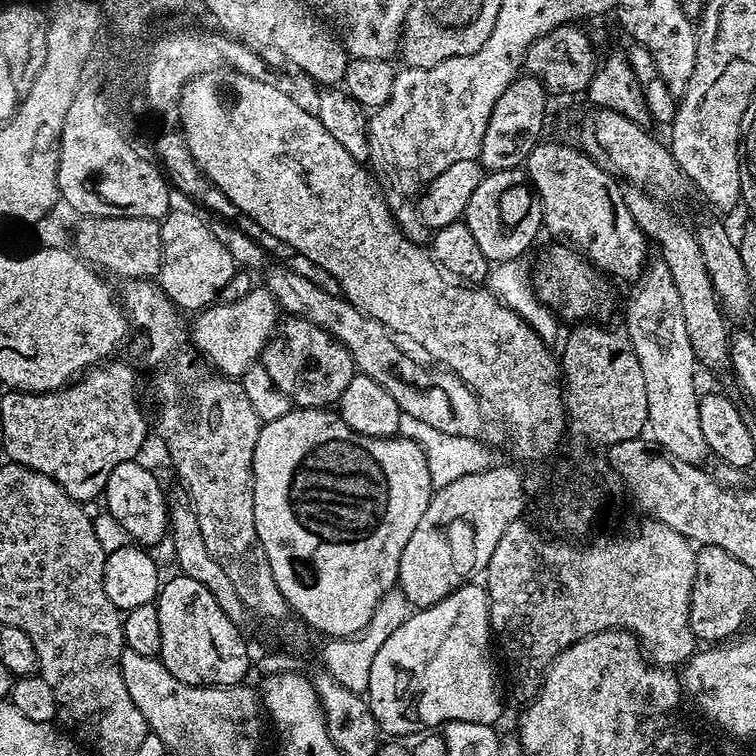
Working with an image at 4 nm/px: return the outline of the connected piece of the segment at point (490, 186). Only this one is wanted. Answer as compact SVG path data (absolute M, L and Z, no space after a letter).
M523 167L489 171L478 182L464 211L463 223L474 234L474 242L490 262L519 260L544 228L544 211L536 187Z

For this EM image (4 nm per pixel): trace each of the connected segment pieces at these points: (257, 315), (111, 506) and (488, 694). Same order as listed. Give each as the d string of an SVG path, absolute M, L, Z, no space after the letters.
M257 286L254 291L246 296L244 300L230 300L227 302L216 302L203 309L196 320L196 332L194 328L194 348L200 352L205 352L213 360L215 367L223 375L233 378L243 377L244 372L250 365L257 363L264 355L264 348L272 339L278 328L278 321L282 316L282 309L277 304L276 298L268 292L264 286Z
M139 459L122 462L122 466L114 466L114 474L106 482L102 500L108 503L106 512L122 524L132 542L140 546L152 546L170 532L170 500L164 496L164 488L160 480Z
M467 582L436 605L413 611L412 616L406 618L406 622L402 622L398 630L394 630L390 652L391 648L392 656L396 659L396 672L400 675L396 693L384 692L380 700L371 701L374 718L389 737L408 738L404 736L410 735L411 732L419 733L421 730L431 729L433 726L443 726L449 720L499 725L504 704L500 701L499 690L496 689L496 668L492 665L494 637L487 587L480 585L479 588L476 582Z

